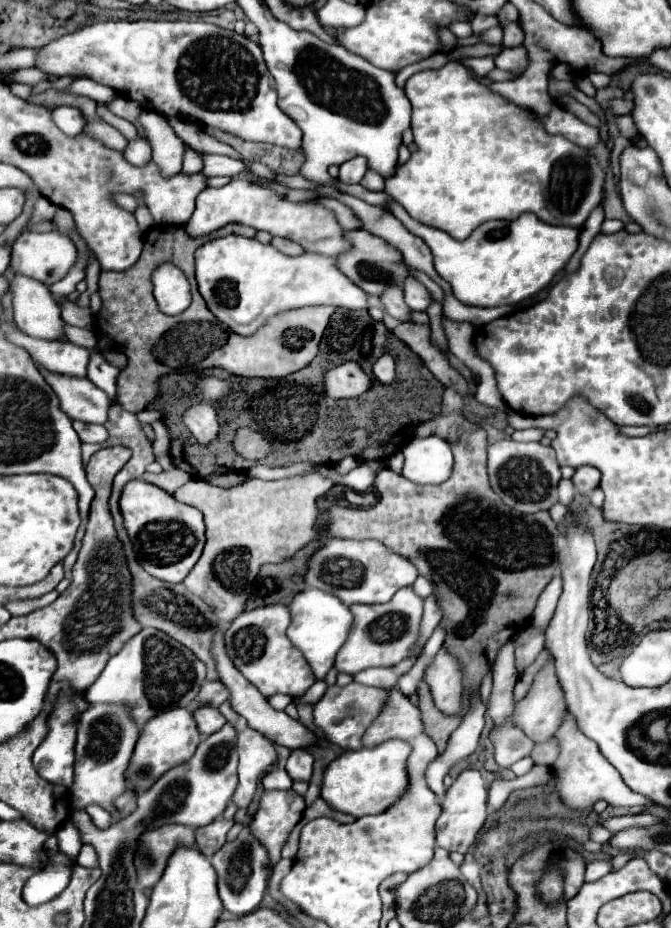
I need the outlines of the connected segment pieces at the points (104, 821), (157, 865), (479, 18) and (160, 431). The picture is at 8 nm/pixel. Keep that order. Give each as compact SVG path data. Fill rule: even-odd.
M98 804L88 806L88 808L86 808L86 812L90 814L92 822L94 822L98 828L108 828L108 826L110 826L110 812L108 812L108 810L104 810L104 808L100 808Z
M164 824L154 832L142 834L136 850L138 886L142 890L152 888L160 880L174 850L178 846L194 846L194 834L196 828L188 828L182 824Z
M476 14L476 16L470 20L470 24L472 24L472 30L474 30L476 34L480 34L480 32L488 30L490 26L498 26L500 22L498 22L496 16L482 16L482 14Z
M160 421L160 424L152 423L151 424L155 432L155 441L152 445L153 452L155 456L167 455L169 454L170 449L170 439L169 435L166 434L166 426Z

